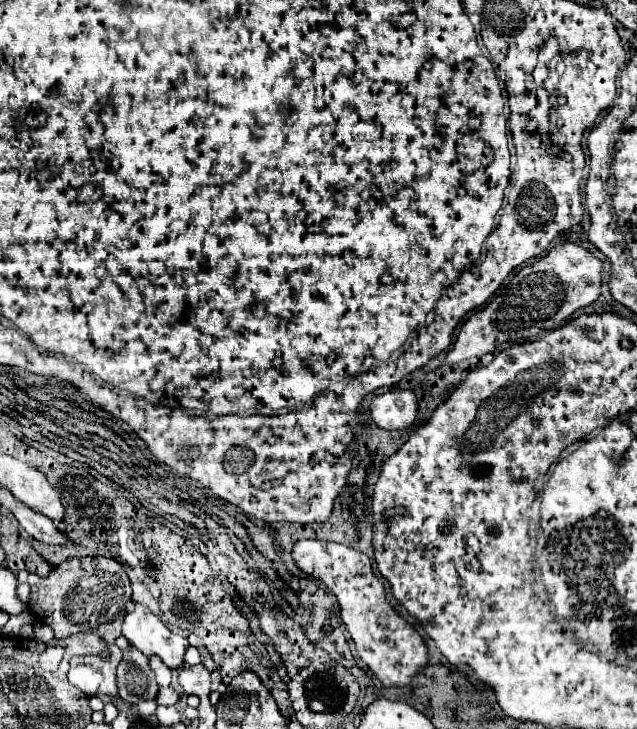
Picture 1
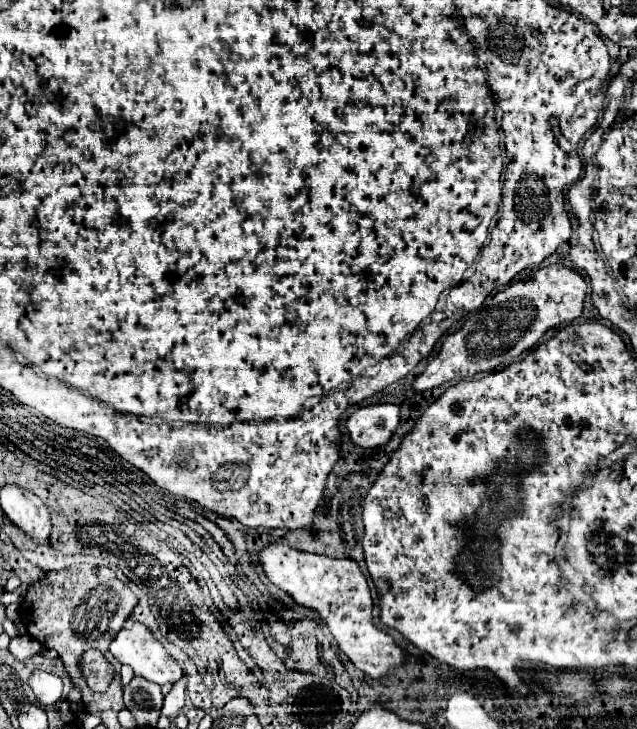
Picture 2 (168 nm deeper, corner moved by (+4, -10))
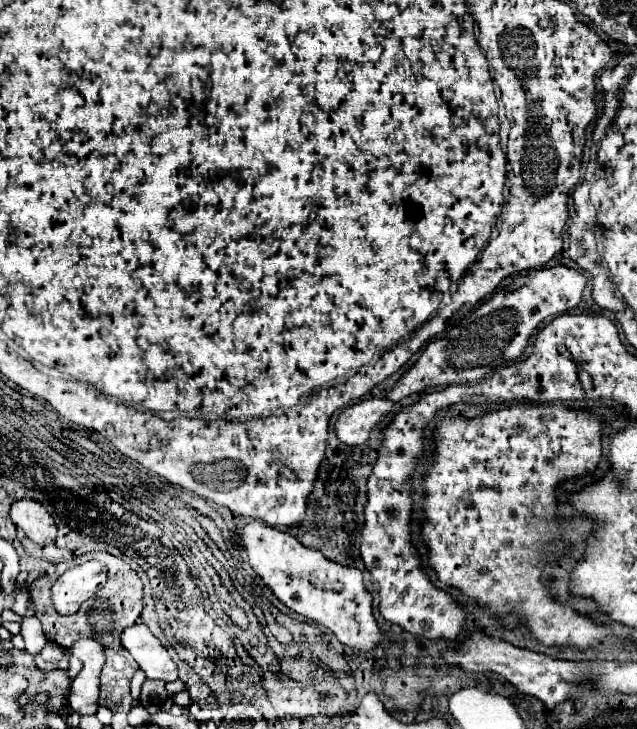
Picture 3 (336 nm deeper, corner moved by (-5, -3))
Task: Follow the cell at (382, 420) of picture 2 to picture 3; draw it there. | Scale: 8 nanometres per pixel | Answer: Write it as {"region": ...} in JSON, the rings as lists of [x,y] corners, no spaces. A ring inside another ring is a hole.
{"region":[[[366,399],[338,415],[334,425],[336,437],[346,445],[362,445],[368,439],[368,433],[376,423],[380,423],[390,411],[394,403],[388,399]]]}

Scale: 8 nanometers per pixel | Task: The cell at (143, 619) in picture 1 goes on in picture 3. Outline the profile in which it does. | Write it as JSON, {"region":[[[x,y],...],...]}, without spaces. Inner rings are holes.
{"region":[[[134,623],[132,627],[128,627],[122,633],[122,645],[136,659],[146,679],[160,679],[160,681],[178,679],[176,665],[170,659],[168,651],[144,623]]]}

